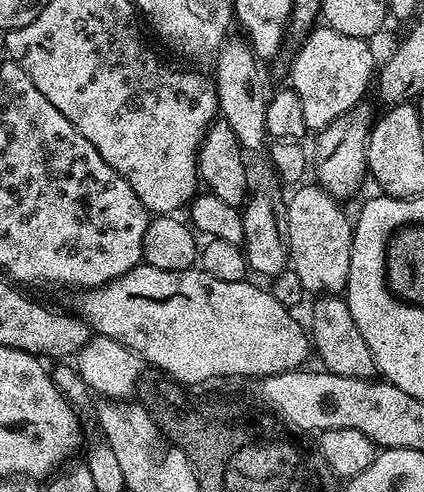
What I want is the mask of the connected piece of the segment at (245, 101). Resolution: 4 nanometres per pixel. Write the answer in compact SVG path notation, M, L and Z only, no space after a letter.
M228 38L219 48L219 54L213 60L213 66L215 66L213 82L219 102L219 115L227 122L229 129L233 129L240 148L250 153L250 151L261 150L263 142L268 142L269 139L265 125L269 87L263 84L263 75L259 72L260 64L255 54L251 52L250 43L246 38L238 38Z

